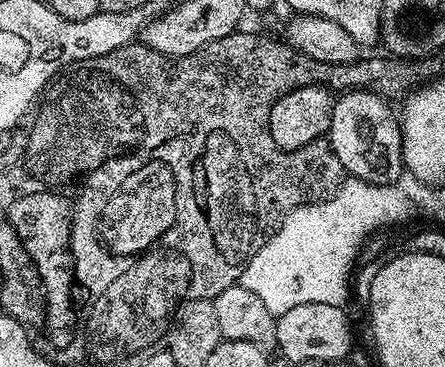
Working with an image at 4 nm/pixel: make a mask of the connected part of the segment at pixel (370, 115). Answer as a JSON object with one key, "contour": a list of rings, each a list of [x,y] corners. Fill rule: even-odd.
{"contour":[[[353,89],[336,96],[331,120],[329,144],[332,151],[341,159],[344,170],[352,178],[368,181],[374,185],[390,185],[398,182],[399,176],[404,176],[403,163],[403,131],[400,118],[390,109],[388,98],[371,89]]]}

